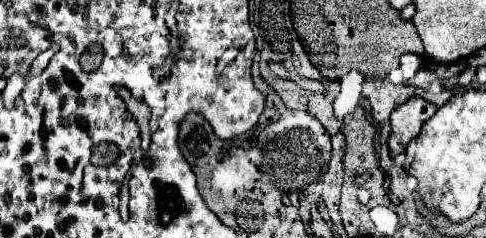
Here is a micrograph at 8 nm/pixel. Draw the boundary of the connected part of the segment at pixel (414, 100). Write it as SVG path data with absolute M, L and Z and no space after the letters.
M411 97L391 113L391 139L389 153L395 157L405 151L407 143L419 135L421 125L435 115L439 107L435 103L425 101L423 97Z

